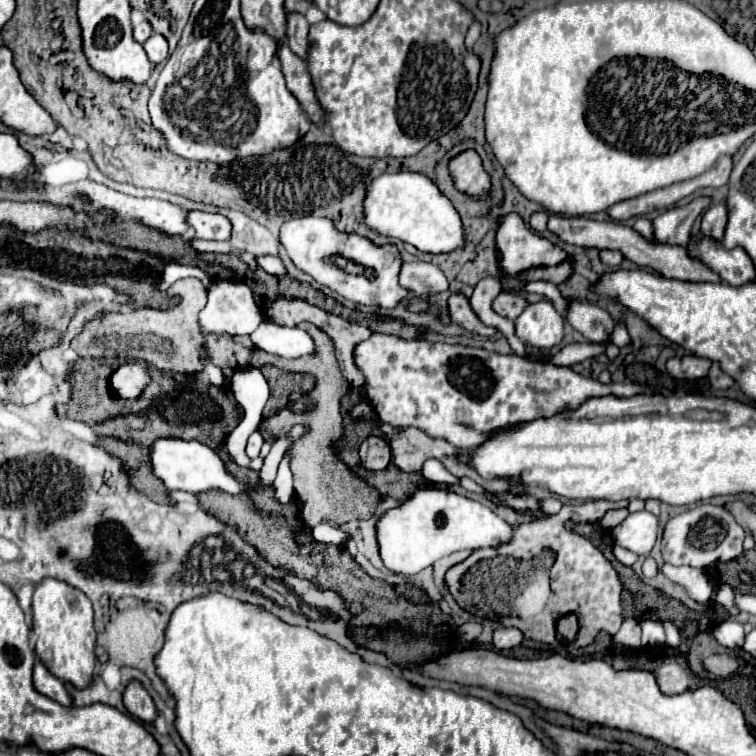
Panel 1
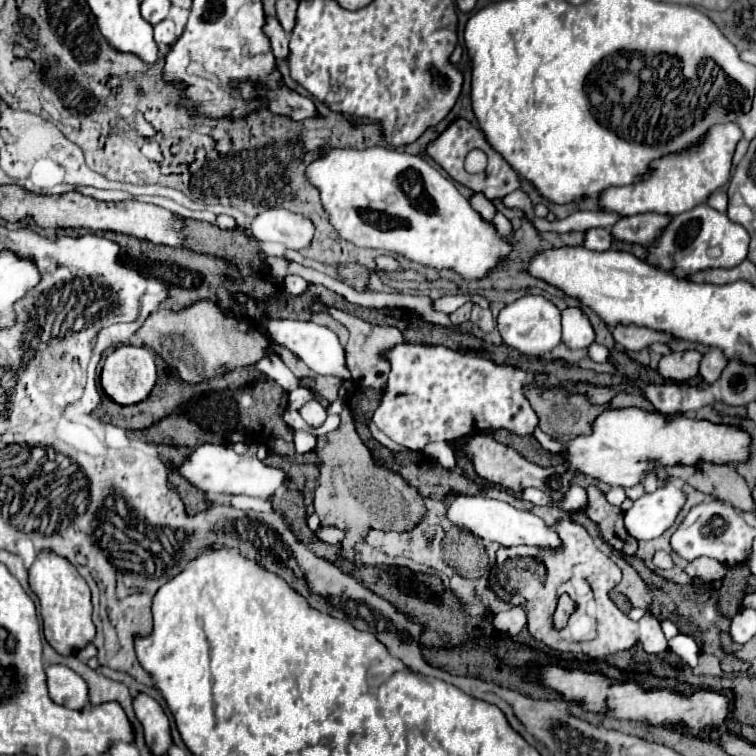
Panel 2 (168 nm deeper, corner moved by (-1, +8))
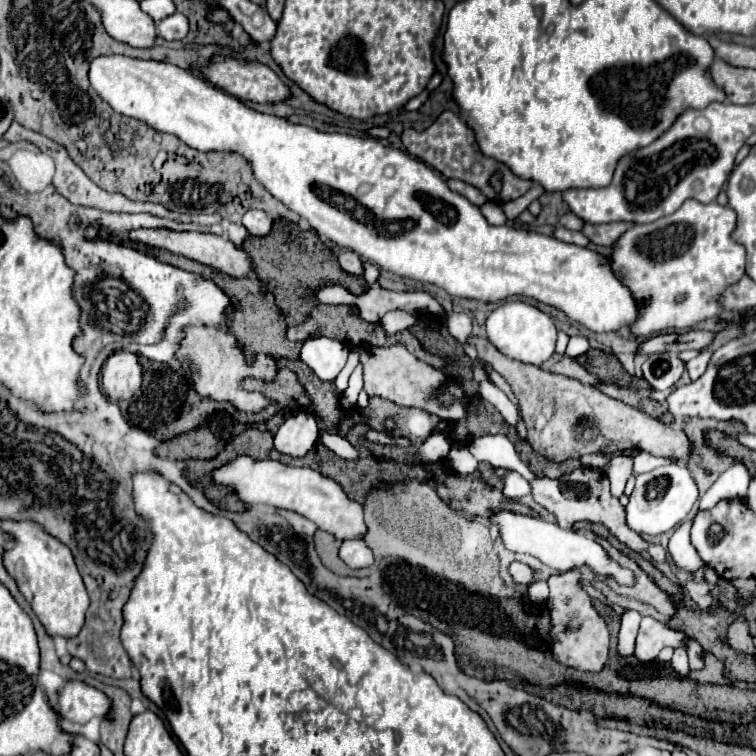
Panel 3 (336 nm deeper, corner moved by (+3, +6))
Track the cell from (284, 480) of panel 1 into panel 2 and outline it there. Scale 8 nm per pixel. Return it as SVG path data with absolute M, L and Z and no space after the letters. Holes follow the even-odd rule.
M294 430L294 445L298 453L310 452L316 446L316 436L308 430Z

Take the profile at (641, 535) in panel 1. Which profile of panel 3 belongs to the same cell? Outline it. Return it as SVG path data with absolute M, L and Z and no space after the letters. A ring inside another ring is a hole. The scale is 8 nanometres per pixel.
M672 462L672 464L660 466L652 472L636 476L636 486L626 506L626 522L638 534L656 536L656 534L668 532L688 516L696 498L698 498L698 486L694 484L694 478L684 464Z

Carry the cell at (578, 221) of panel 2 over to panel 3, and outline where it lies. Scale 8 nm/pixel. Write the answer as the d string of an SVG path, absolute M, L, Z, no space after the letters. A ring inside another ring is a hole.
M566 212L566 214L560 218L560 226L568 228L568 230L582 230L582 228L584 228L584 220L580 220L574 212Z

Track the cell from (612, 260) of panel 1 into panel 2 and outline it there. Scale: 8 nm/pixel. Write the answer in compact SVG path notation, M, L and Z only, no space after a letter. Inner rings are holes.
M592 228L584 234L584 246L588 250L608 250L612 244L612 236L606 228Z

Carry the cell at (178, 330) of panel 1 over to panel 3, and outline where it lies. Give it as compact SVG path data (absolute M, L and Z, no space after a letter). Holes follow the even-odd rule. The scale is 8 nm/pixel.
M186 326L184 338L178 344L176 360L188 370L188 376L194 382L194 388L200 396L208 396L212 400L232 402L242 412L258 412L268 406L268 400L262 394L246 392L240 388L240 380L252 376L260 380L272 380L276 372L276 360L270 354L256 354L252 362L246 362L240 354L236 340L228 336L222 328L204 328L204 326Z

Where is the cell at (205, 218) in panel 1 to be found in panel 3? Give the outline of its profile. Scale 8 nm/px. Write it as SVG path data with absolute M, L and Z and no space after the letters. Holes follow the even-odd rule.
M226 224L226 236L234 242L234 244L242 244L244 238L248 236L248 230L242 224Z

